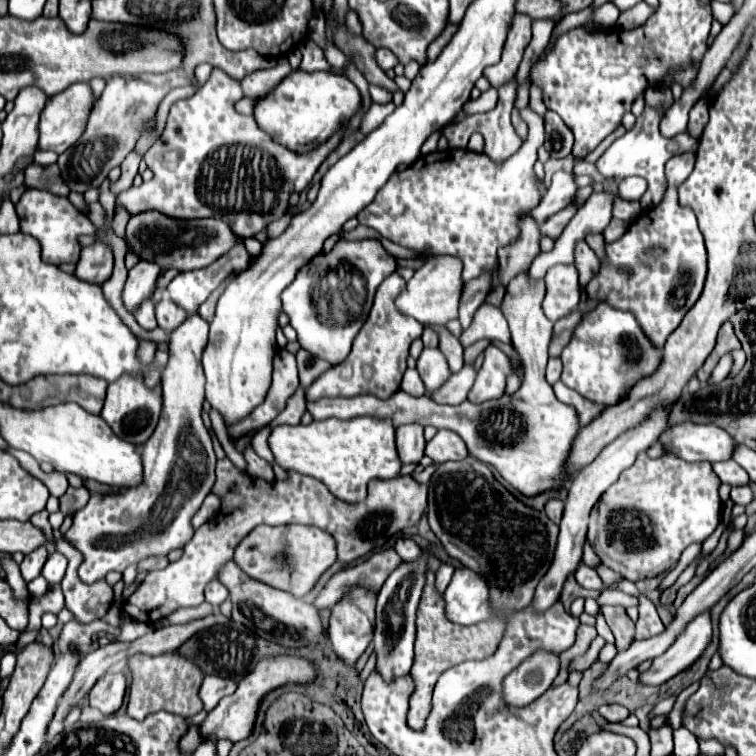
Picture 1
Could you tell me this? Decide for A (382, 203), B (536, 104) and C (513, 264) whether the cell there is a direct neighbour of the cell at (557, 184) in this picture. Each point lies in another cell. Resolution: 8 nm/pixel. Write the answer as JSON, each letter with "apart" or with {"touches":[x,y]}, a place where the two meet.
{"A":{"touches":[536,205]},"B":"apart","C":{"touches":[533,219]}}

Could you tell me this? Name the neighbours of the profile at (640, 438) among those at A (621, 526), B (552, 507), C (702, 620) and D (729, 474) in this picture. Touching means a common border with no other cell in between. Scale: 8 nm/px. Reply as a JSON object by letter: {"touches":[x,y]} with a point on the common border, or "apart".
{"A":{"touches":[607,488]},"B":{"touches":[562,513]},"C":"apart","D":"apart"}

